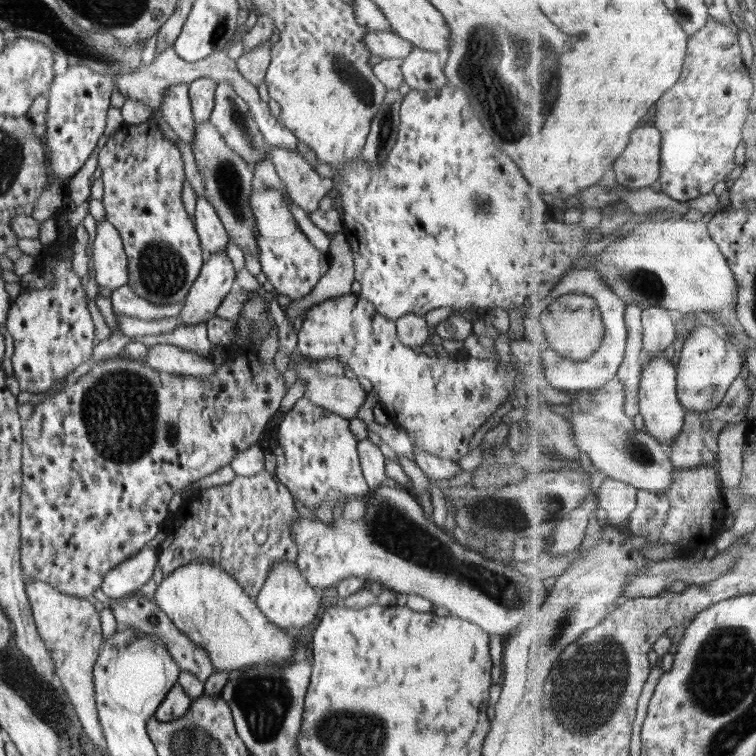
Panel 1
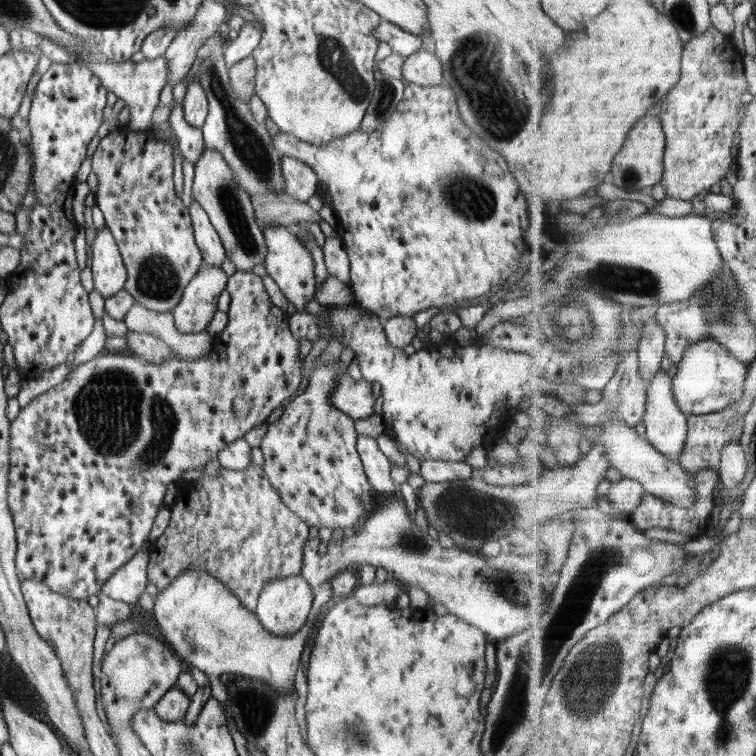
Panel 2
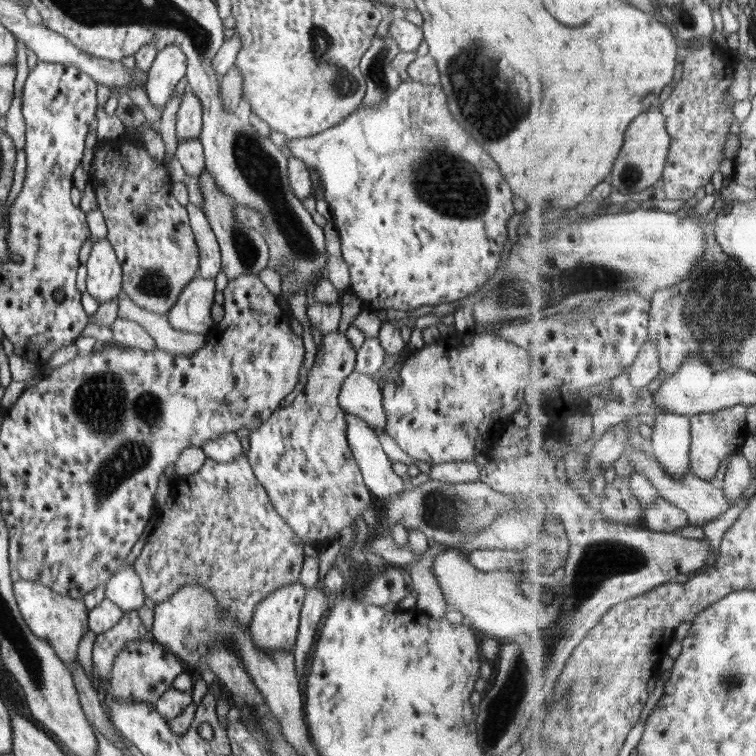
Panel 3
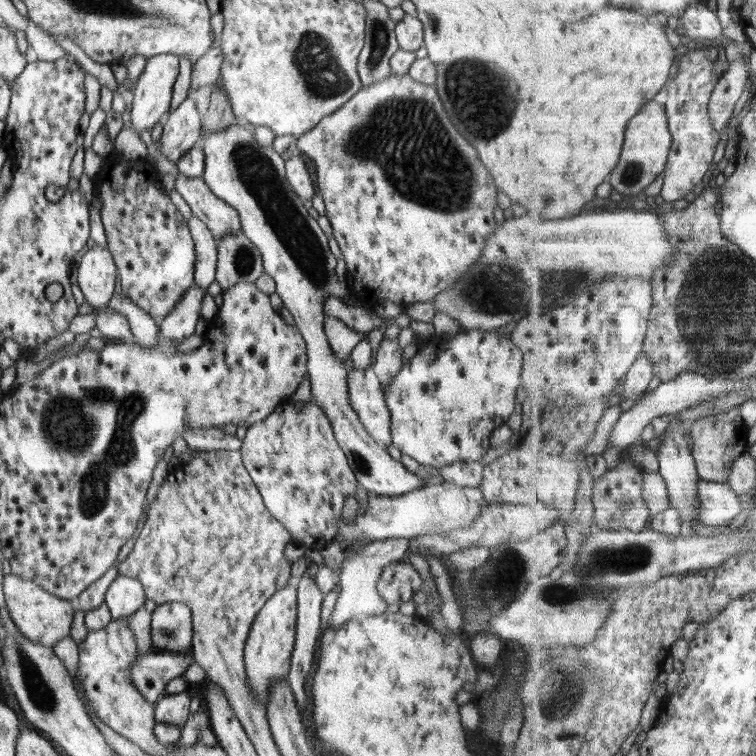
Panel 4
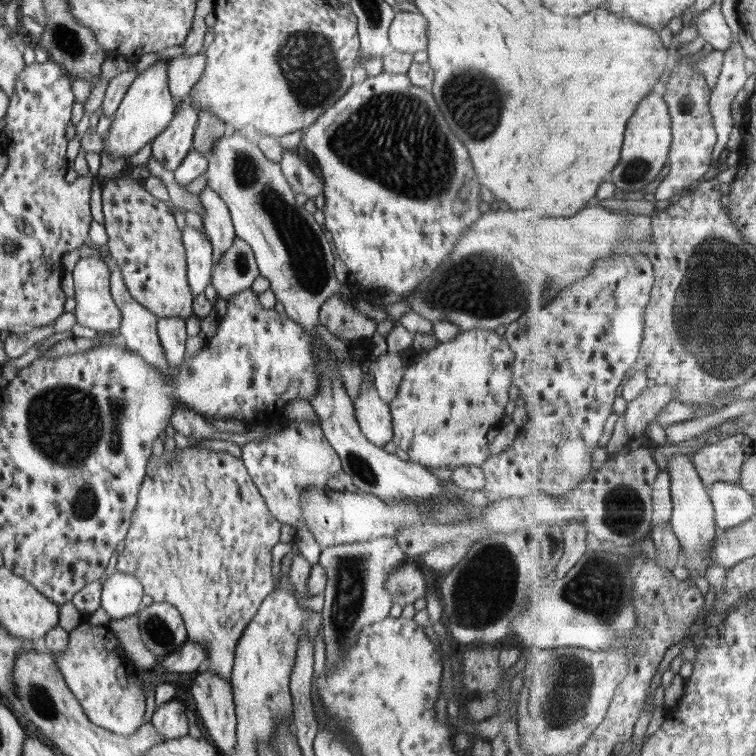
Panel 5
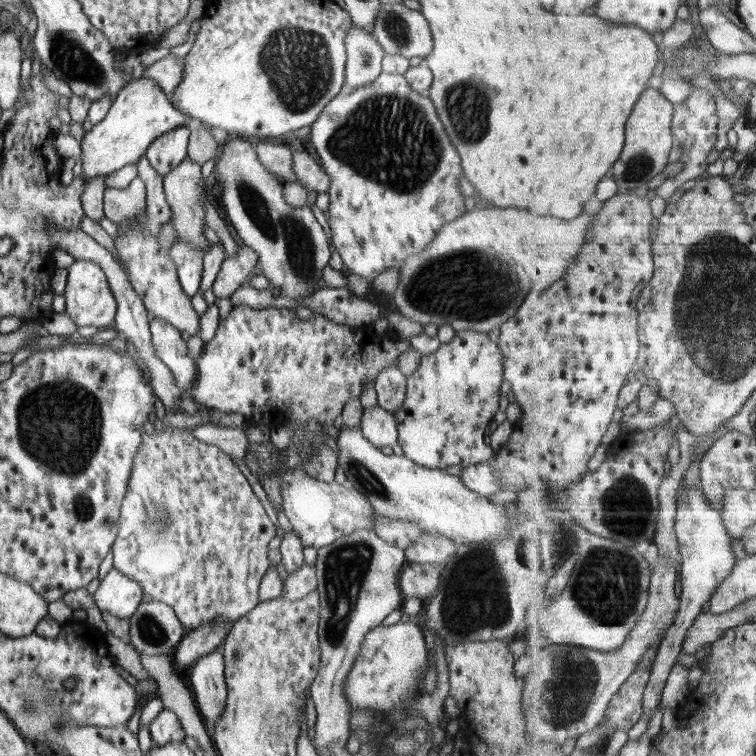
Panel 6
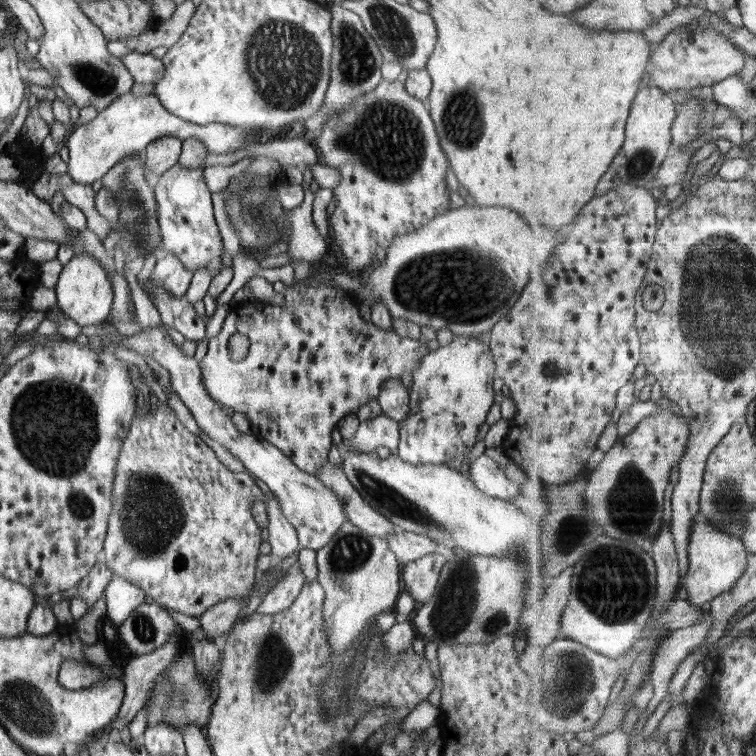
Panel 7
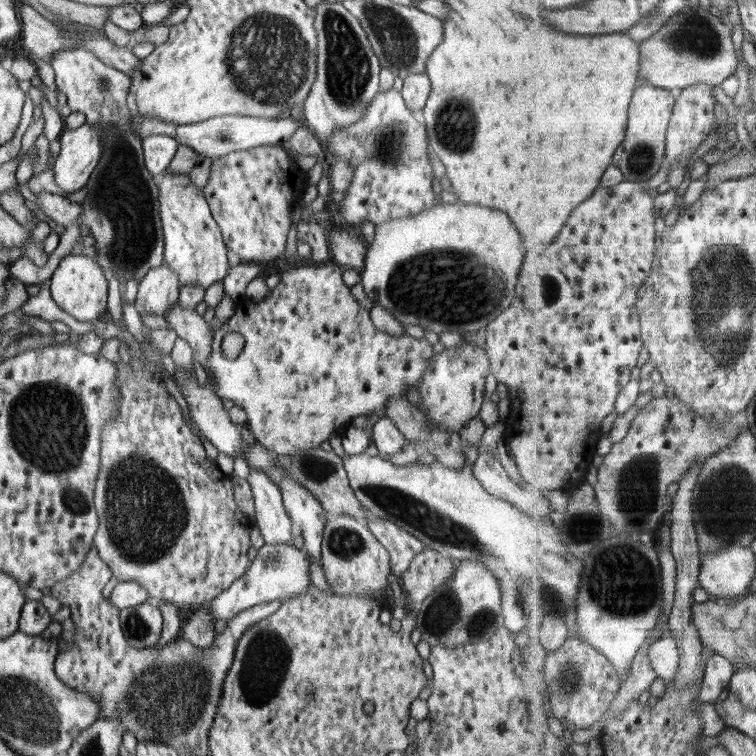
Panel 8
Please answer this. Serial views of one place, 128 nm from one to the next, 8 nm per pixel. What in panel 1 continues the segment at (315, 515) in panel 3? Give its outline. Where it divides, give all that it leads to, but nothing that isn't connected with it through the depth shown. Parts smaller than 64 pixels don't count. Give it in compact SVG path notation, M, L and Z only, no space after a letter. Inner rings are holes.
M302 397L284 415L284 419L277 426L276 436L270 438L269 448L276 457L276 476L290 495L298 502L304 503L306 509L316 509L322 504L345 506L352 498L365 500L372 492L363 477L361 463L357 452L357 439L350 430L347 418L314 405L310 399Z

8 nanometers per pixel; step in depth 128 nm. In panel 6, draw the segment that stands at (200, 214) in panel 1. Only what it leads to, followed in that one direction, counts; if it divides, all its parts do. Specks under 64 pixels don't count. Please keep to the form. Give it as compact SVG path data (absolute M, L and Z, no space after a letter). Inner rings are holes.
M176 242L169 248L172 262L178 268L178 282L184 294L193 297L200 289L204 253L200 248L190 246L188 242Z

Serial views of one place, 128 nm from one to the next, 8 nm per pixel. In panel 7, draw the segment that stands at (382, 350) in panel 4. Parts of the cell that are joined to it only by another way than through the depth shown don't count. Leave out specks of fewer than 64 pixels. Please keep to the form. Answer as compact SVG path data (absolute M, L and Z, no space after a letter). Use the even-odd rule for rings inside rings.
M390 378L380 386L380 394L377 397L381 406L382 414L398 421L399 424L404 423L408 418L409 410L409 393L408 389L402 384L401 378Z

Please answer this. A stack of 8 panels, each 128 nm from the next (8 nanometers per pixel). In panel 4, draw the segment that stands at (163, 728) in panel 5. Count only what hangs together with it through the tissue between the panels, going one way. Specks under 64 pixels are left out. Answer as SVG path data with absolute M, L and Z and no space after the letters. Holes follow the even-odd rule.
M185 691L177 694L164 693L154 705L156 723L174 724L182 729L187 718L191 715L190 699Z

